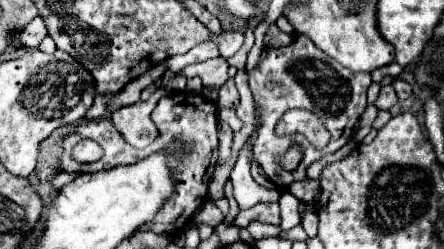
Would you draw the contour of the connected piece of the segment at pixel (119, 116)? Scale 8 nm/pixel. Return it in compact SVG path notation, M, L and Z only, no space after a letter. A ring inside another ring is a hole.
M175 77L167 87L159 87L157 93L153 97L149 97L147 101L137 101L133 105L125 105L117 111L111 113L111 123L115 125L115 129L121 133L121 137L133 145L135 149L143 149L147 147L155 137L157 137L157 127L151 121L151 111L157 105L157 101L171 93L171 91L185 91L185 83L187 79L183 77Z

